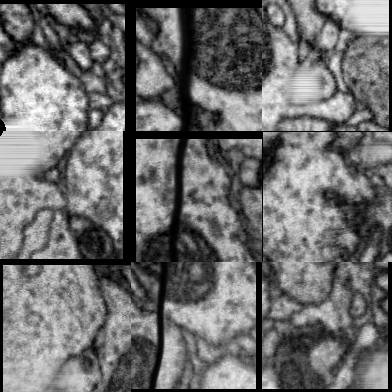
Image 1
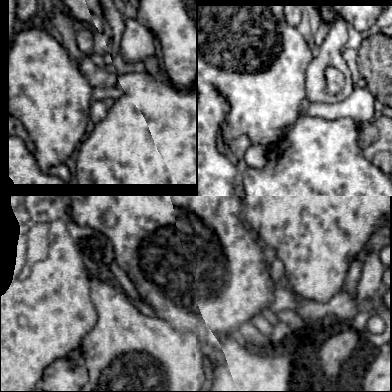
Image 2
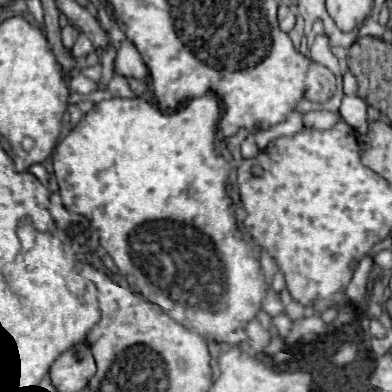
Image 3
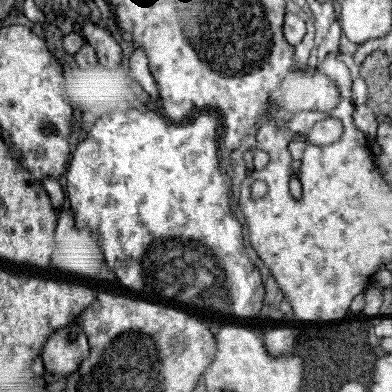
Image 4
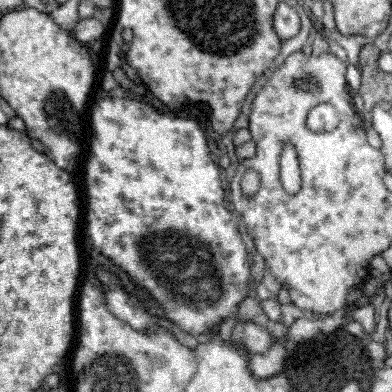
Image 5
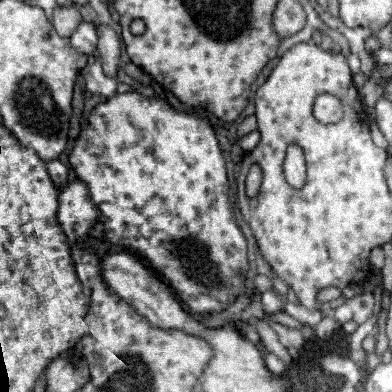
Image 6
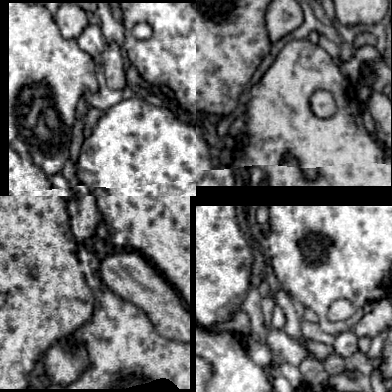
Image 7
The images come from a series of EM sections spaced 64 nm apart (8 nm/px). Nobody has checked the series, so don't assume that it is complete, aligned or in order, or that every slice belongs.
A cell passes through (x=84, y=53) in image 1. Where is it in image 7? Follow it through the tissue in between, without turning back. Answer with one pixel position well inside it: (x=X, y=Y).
(x=72, y=20)

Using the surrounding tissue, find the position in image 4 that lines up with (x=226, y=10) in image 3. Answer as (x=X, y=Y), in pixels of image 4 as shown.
(x=230, y=18)

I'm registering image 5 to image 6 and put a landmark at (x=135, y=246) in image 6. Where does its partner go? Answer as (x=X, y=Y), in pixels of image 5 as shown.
(x=118, y=253)

